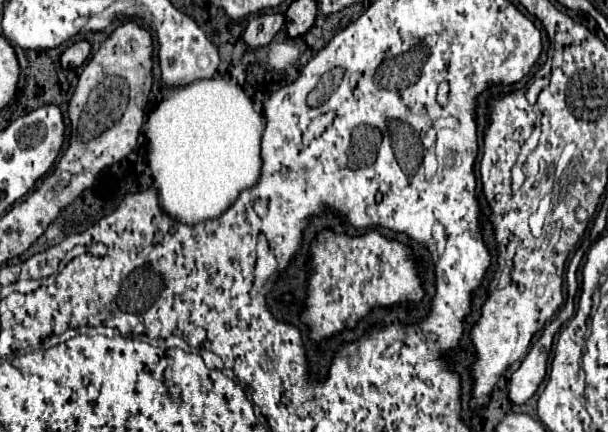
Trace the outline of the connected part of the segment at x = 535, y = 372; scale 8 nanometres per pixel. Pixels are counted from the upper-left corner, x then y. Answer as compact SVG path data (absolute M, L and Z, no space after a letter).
M562 308L558 316L544 328L542 336L532 344L530 352L522 360L520 368L510 376L508 384L508 398L512 404L524 404L540 386L540 382L546 376L546 362L548 362L548 352L552 348L552 338L556 330L570 318L570 312Z

